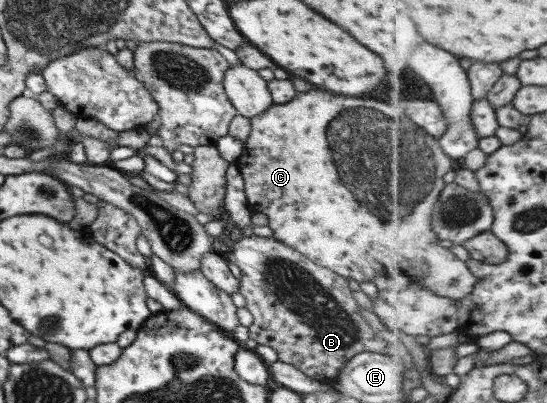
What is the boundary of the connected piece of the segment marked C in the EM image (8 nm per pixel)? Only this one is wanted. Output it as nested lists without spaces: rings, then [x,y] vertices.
[[[305,91],[297,92],[293,99],[284,104],[271,104],[263,113],[250,117],[250,131],[247,135],[242,154],[236,159],[235,164],[241,177],[243,178],[244,194],[246,204],[250,213],[263,213],[267,217],[267,227],[272,231],[272,237],[301,253],[308,260],[315,262],[317,265],[330,269],[332,273],[345,279],[353,279],[362,285],[363,288],[373,288],[377,283],[384,281],[390,287],[406,287],[410,285],[421,285],[425,289],[449,297],[457,301],[469,300],[471,293],[474,293],[475,285],[479,284],[470,266],[465,261],[457,259],[449,248],[451,243],[447,240],[439,239],[439,234],[431,230],[431,213],[435,213],[435,205],[439,205],[439,197],[445,183],[445,175],[453,170],[453,158],[444,152],[444,149],[436,137],[426,132],[415,121],[409,119],[407,110],[403,105],[393,107],[391,102],[383,105],[383,101],[375,99],[359,99],[359,97],[341,97],[341,95],[331,95],[325,91]]]

